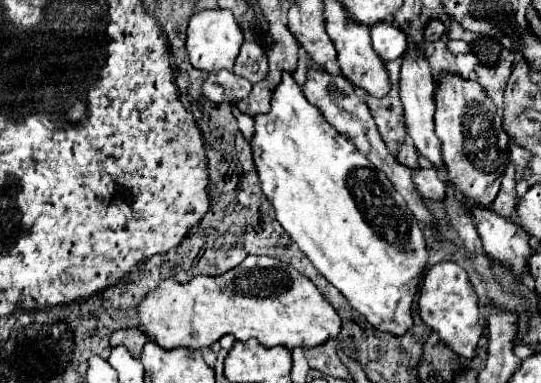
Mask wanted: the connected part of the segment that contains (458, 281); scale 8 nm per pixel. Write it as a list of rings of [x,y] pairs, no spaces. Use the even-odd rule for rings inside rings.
[[[440,262],[432,266],[420,288],[418,310],[422,320],[440,334],[444,344],[448,344],[456,354],[464,358],[474,358],[476,344],[482,334],[482,324],[478,316],[478,296],[462,266],[454,262]]]

